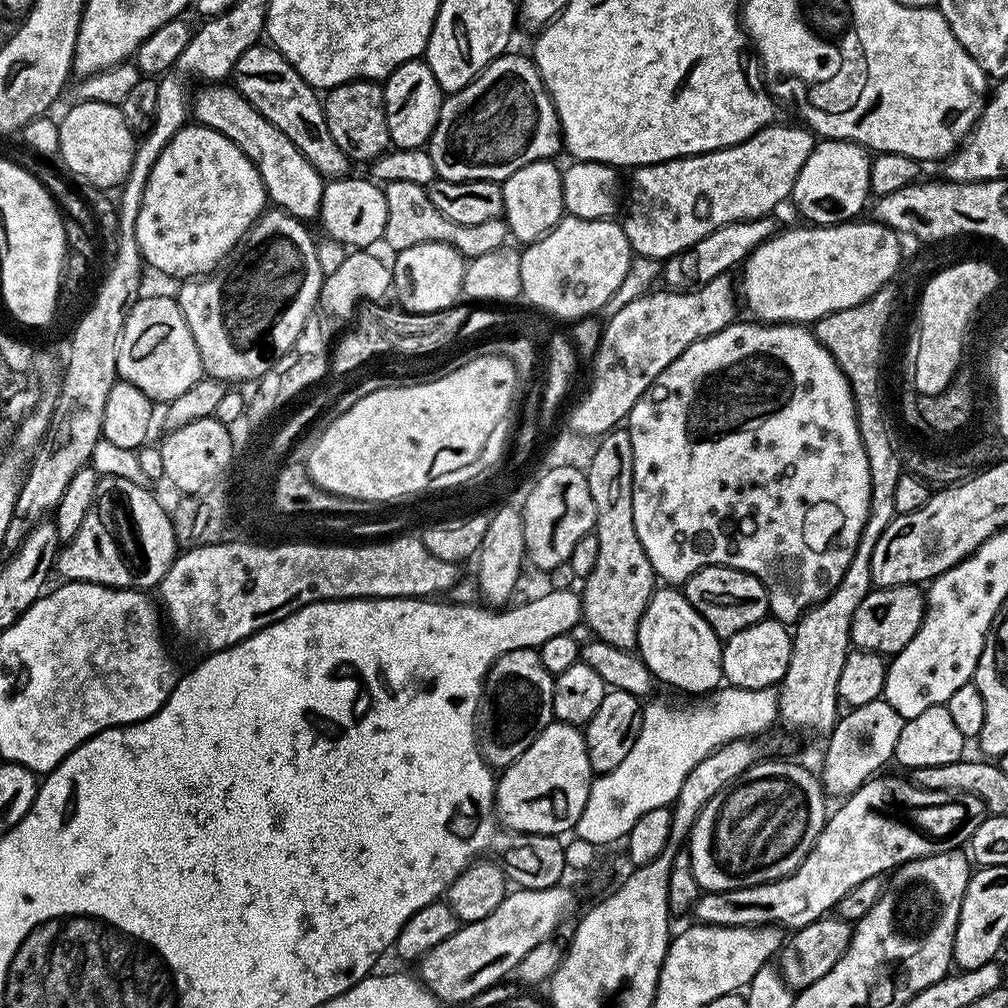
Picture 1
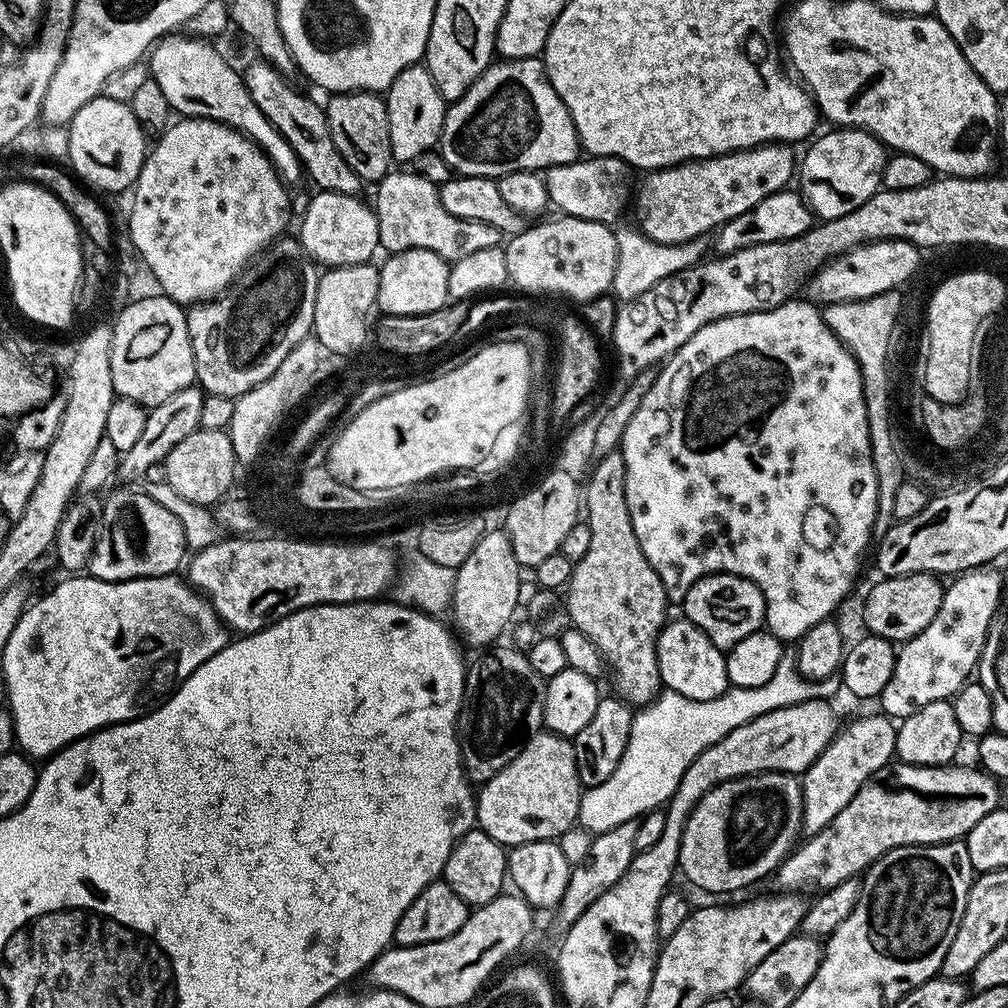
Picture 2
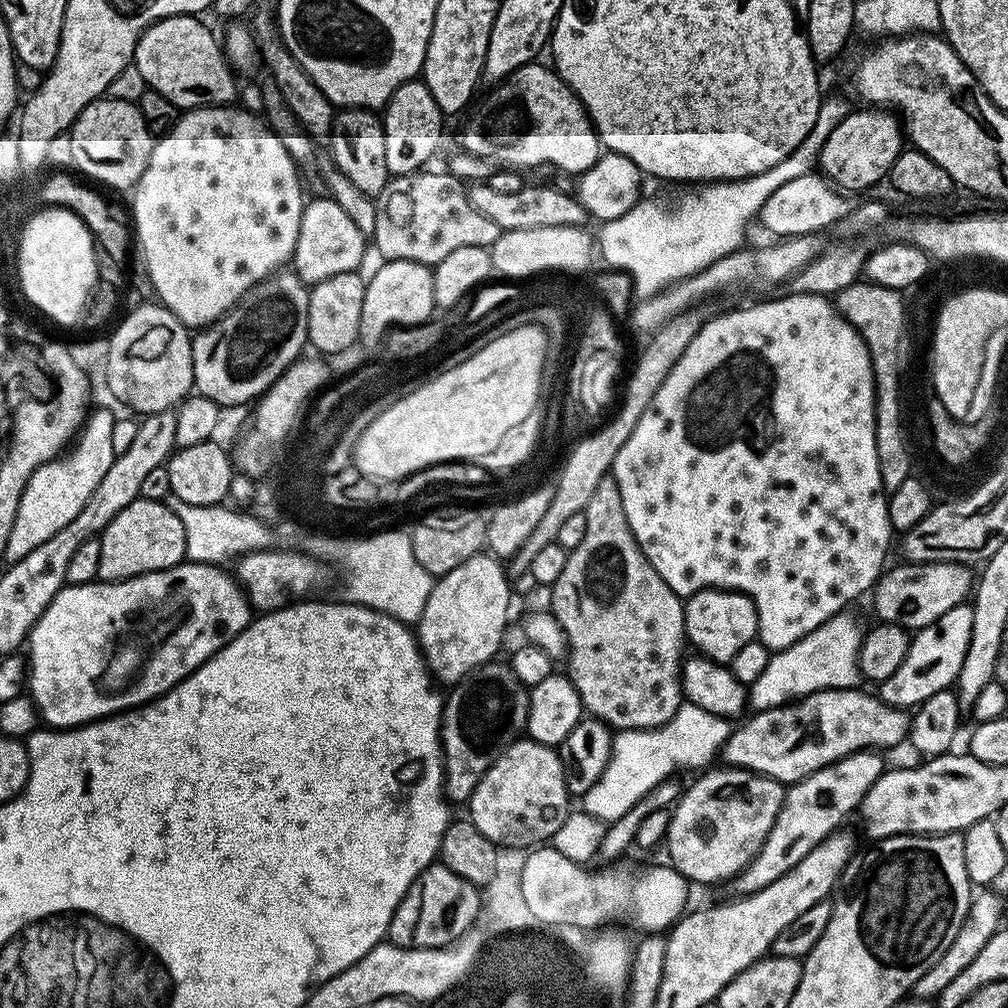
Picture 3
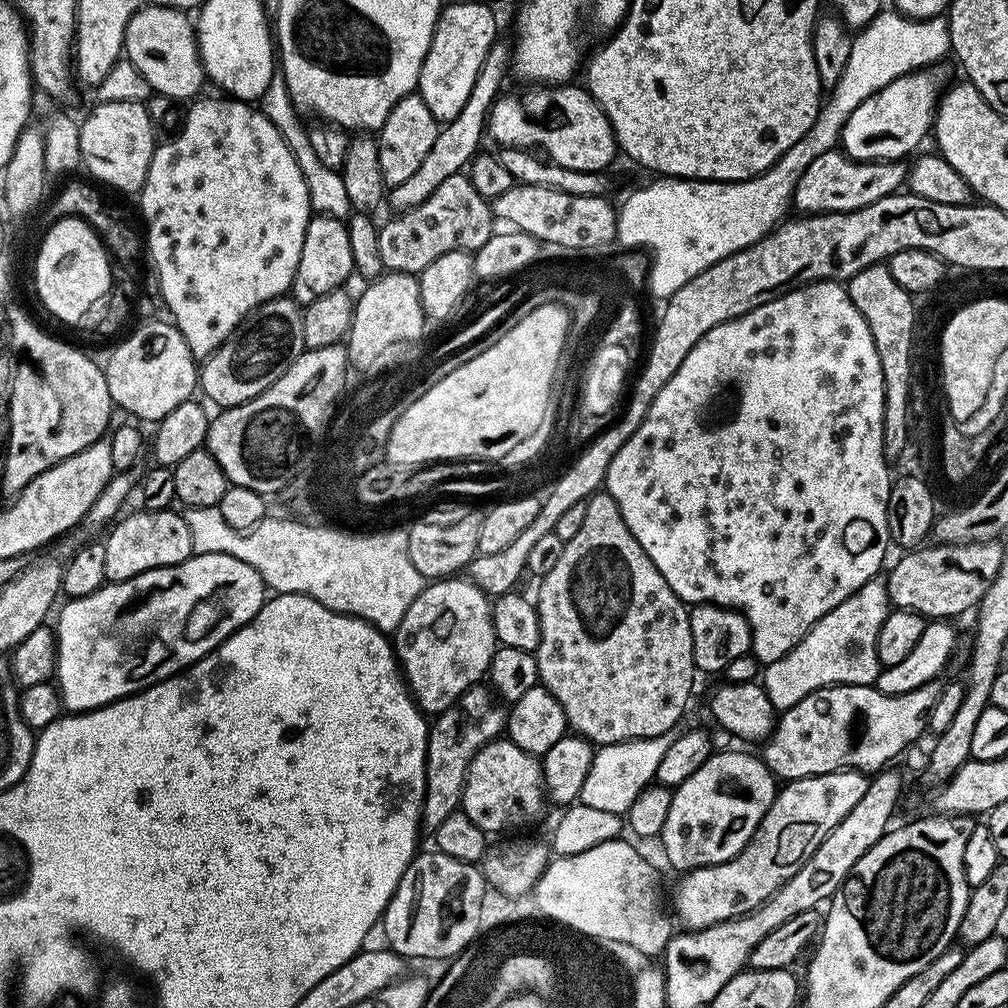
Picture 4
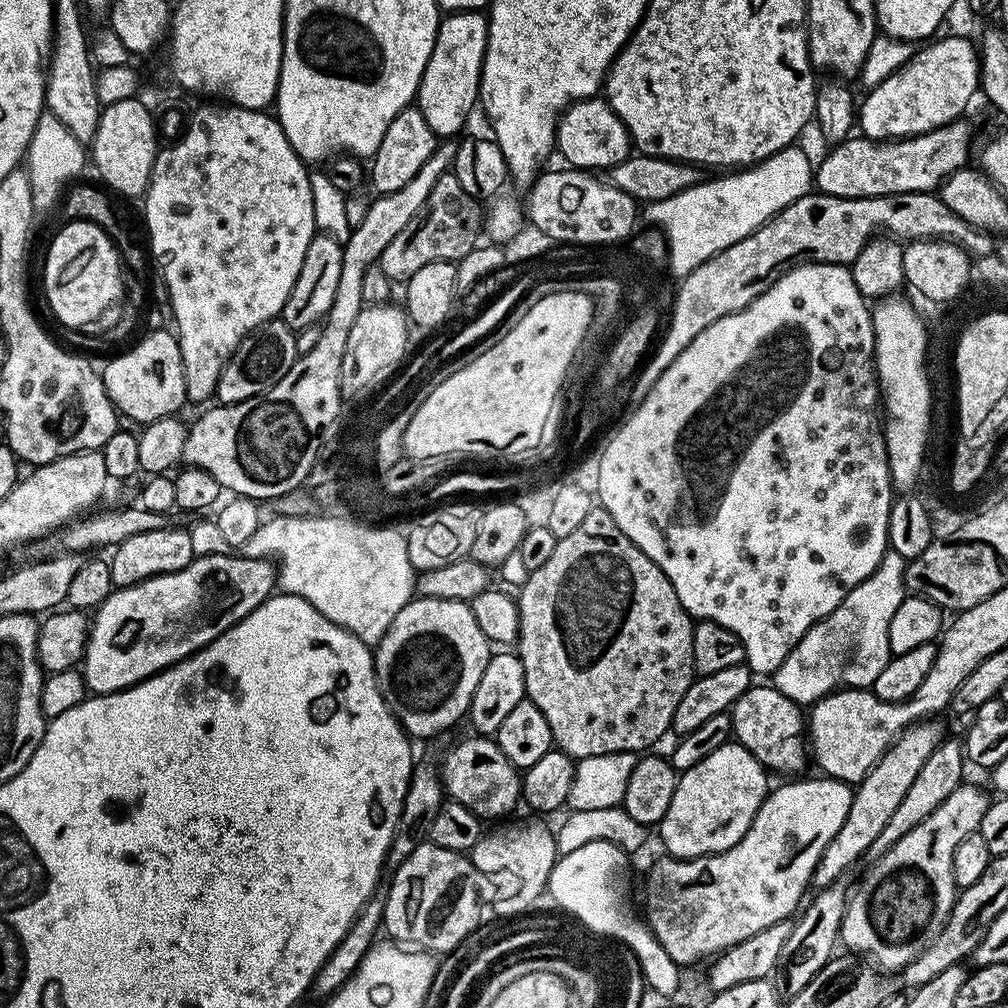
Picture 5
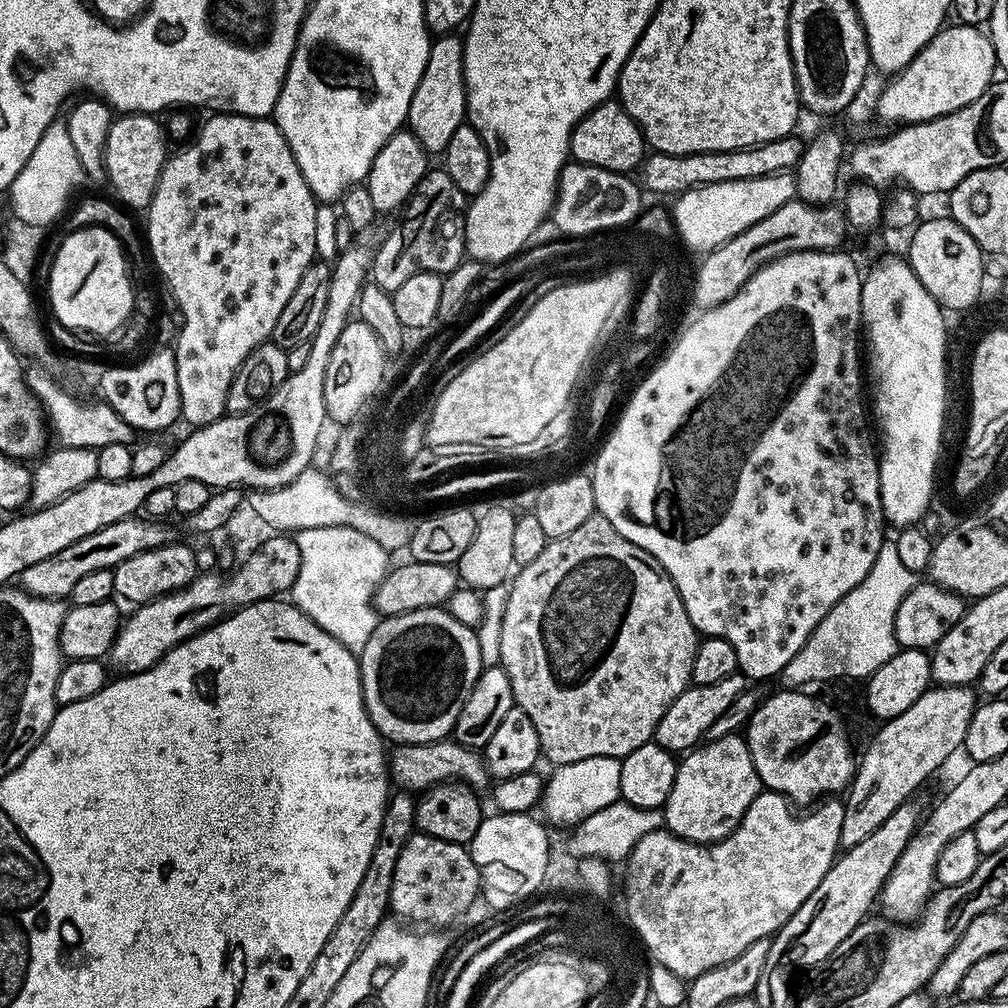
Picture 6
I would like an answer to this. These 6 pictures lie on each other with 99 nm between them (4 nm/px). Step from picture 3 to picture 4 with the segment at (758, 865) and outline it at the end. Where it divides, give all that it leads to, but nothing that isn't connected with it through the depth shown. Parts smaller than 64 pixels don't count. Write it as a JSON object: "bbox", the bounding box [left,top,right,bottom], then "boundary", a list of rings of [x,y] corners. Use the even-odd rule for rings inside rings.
{"bbox":[672,770,868,930],"boundary":[[[855,770],[787,781],[777,791],[770,810],[766,810],[748,845],[733,860],[694,868],[681,875],[684,877],[672,896],[675,919],[679,923],[681,920],[688,930],[709,928],[718,922],[745,916],[765,904],[786,881],[794,878],[804,861],[818,850],[822,838],[826,838],[826,834],[854,810],[862,794],[866,794],[868,782],[865,773]]]}

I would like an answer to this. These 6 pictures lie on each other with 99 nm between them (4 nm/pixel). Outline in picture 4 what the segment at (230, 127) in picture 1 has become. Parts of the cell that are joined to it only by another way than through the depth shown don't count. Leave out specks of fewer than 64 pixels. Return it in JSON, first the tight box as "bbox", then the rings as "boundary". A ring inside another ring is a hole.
{"bbox":[123,2,206,102],"boundary":[[[149,2],[145,8],[135,12],[130,22],[126,22],[123,55],[138,66],[142,78],[150,82],[153,93],[177,102],[191,101],[203,93],[200,91],[206,85],[206,77],[196,45],[194,20],[185,9],[154,6]]]}

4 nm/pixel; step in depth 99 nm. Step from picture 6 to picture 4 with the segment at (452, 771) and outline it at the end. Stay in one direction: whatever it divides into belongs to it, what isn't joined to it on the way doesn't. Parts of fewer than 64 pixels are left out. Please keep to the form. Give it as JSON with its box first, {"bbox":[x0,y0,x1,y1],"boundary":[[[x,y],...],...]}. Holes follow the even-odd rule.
{"bbox":[462,738,544,834],"boundary":[[[507,738],[491,740],[474,754],[464,783],[462,810],[485,834],[508,834],[511,828],[534,823],[543,814],[544,804],[544,775],[537,757],[514,746]]]}

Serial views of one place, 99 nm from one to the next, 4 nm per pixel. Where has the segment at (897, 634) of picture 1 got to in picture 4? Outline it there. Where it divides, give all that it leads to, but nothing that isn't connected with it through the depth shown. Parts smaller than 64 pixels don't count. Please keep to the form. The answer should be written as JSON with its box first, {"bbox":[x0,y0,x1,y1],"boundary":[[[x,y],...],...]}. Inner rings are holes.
{"bbox":[886,540,1006,618],"boundary":[[[987,540],[981,544],[936,542],[933,545],[933,548],[924,546],[919,550],[905,551],[904,557],[893,566],[892,573],[886,576],[891,607],[906,612],[916,612],[925,618],[952,618],[948,616],[960,616],[963,612],[968,611],[971,613],[979,605],[986,590],[990,590],[990,586],[1002,566],[1002,554],[1006,551],[1005,545],[1000,545],[1000,542],[996,540]]]}

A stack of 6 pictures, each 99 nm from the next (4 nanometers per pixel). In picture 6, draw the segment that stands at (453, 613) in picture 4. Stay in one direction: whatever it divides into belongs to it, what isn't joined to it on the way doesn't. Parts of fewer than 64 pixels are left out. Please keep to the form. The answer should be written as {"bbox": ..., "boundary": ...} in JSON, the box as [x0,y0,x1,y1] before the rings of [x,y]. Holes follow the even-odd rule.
{"bbox":[358,607,480,745],"boundary":[[[443,607],[383,617],[370,634],[370,642],[358,653],[364,705],[380,735],[393,745],[429,744],[451,737],[458,714],[462,714],[462,706],[466,706],[466,698],[470,698],[470,690],[480,676],[480,653],[477,633]]]}

